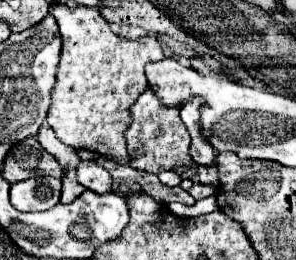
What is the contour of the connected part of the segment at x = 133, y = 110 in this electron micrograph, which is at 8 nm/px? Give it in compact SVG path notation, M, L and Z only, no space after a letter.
M148 87L136 103L130 107L130 125L124 133L128 143L128 153L132 155L130 165L140 171L160 173L160 171L176 171L182 179L190 179L194 183L218 187L218 165L198 167L190 159L190 135L180 121L180 107L162 107L158 95Z

